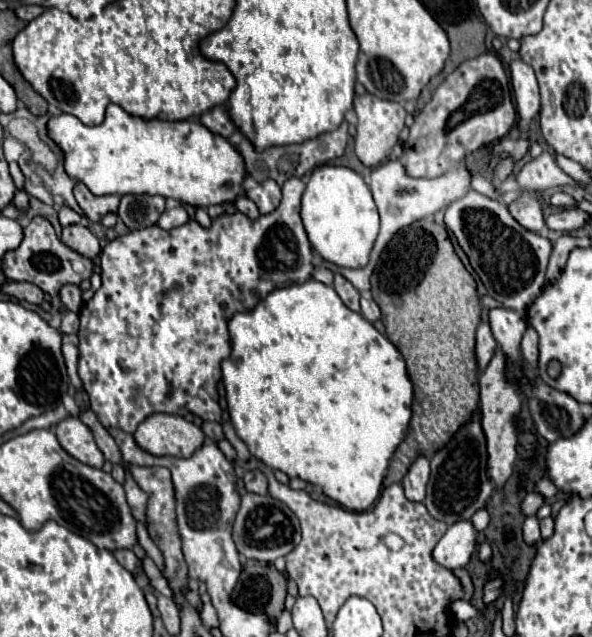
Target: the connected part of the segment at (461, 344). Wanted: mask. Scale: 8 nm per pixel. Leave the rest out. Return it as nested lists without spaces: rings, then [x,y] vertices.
[[[415,220],[413,224],[409,224],[407,228],[399,230],[399,232],[391,238],[391,242],[387,244],[387,248],[385,248],[383,254],[381,254],[381,260],[379,260],[377,268],[373,270],[373,276],[371,276],[371,294],[373,294],[373,300],[375,300],[375,302],[379,304],[379,308],[381,308],[383,324],[385,324],[385,328],[387,328],[387,338],[395,344],[395,348],[399,348],[399,352],[401,352],[401,356],[405,358],[405,364],[407,364],[407,374],[409,374],[411,382],[415,384],[415,388],[413,388],[413,406],[411,406],[413,416],[411,416],[411,424],[409,424],[409,428],[411,428],[413,432],[407,432],[405,438],[403,438],[403,442],[397,446],[397,450],[395,450],[391,462],[389,462],[389,470],[387,470],[387,474],[385,474],[385,480],[383,480],[383,486],[391,486],[391,484],[403,480],[403,474],[409,470],[411,462],[413,462],[419,454],[431,456],[431,454],[435,454],[435,450],[439,450],[439,446],[445,446],[445,444],[449,442],[451,434],[455,434],[455,430],[457,430],[461,424],[465,424],[467,418],[471,418],[471,414],[473,414],[473,412],[477,410],[477,406],[479,406],[479,384],[477,384],[477,362],[475,362],[475,330],[477,330],[477,326],[479,326],[479,322],[481,322],[481,304],[479,304],[475,280],[473,280],[473,276],[465,270],[465,266],[461,264],[461,260],[457,258],[445,226],[439,226],[439,224],[435,224],[433,220]]]

